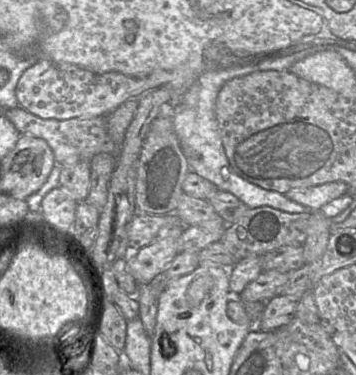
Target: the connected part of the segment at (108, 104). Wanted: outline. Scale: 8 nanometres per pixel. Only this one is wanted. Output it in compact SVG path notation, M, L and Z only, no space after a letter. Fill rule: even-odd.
M41 59L26 69L16 86L19 106L43 119L90 119L106 116L130 99L166 85L170 74L156 70L145 76L130 76L120 72L97 73L70 64Z

